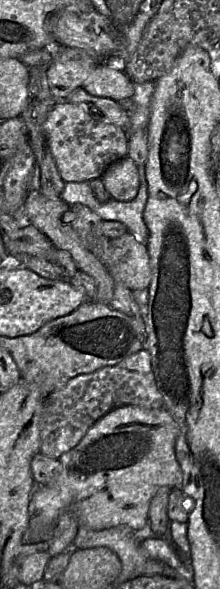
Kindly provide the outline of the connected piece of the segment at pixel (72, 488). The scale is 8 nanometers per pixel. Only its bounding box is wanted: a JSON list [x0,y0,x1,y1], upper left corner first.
[27,405,182,544]

